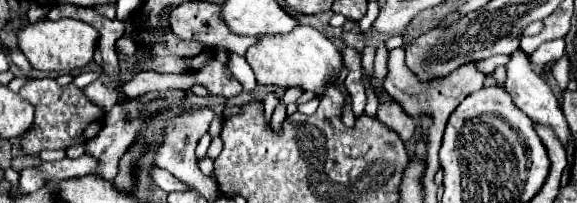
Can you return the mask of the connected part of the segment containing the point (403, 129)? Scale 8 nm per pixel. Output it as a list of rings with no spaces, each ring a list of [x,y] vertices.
[[[394,101],[392,103],[384,103],[382,107],[378,107],[378,119],[386,127],[394,129],[404,143],[410,139],[410,135],[414,135],[416,125],[414,125],[412,117],[408,117],[404,113],[404,109],[398,103],[394,103]]]

